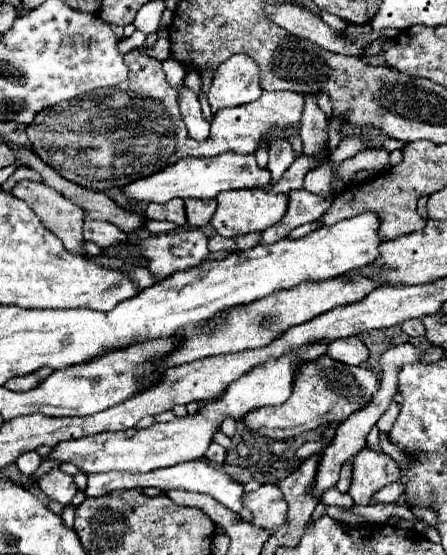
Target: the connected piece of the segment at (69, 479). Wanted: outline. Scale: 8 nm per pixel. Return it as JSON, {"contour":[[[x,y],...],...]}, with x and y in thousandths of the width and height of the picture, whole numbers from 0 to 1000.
{"contour":[[[114,847],[110,854],[87,861],[87,879],[110,901],[128,901],[132,908],[159,908],[159,901],[172,890],[172,876],[163,868],[163,858],[141,854],[136,847]]]}

